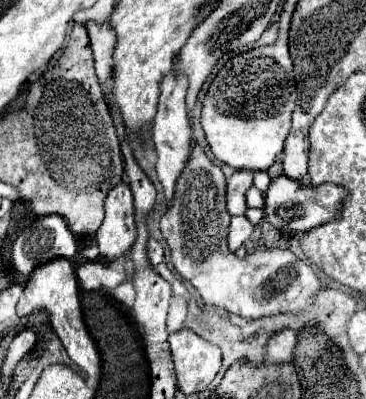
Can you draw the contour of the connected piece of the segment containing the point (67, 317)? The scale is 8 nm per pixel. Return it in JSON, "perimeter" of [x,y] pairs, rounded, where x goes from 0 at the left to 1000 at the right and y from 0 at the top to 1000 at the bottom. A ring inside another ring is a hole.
{"perimeter":[[[156,649],[156,654],[139,654],[134,664],[112,664],[112,674],[101,674],[101,684],[90,684],[90,694],[79,694],[63,744],[46,764],[46,784],[79,789],[79,784],[112,779],[112,774],[123,774],[134,784],[139,815],[145,815],[150,835],[161,840],[172,870],[183,875],[189,895],[205,905],[205,915],[216,915],[243,945],[270,945],[276,900],[270,900],[254,850],[243,845],[243,835],[232,825],[227,784],[221,784],[221,764],[216,764],[216,714],[205,699],[205,679],[183,649]]]}

